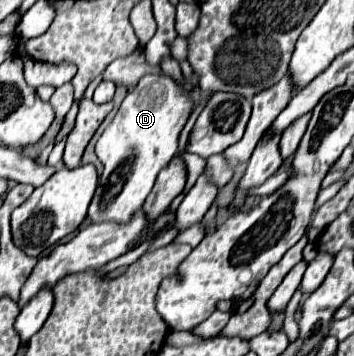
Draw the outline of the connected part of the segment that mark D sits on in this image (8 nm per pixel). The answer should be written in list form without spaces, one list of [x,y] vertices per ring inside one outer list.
[[[145,75],[137,83],[137,87],[127,93],[127,97],[121,103],[121,109],[117,111],[115,119],[109,123],[109,127],[105,129],[105,133],[101,135],[101,139],[97,141],[97,147],[95,147],[97,157],[103,163],[103,171],[101,171],[99,185],[97,185],[95,197],[91,201],[89,213],[87,213],[87,217],[93,223],[101,223],[101,221],[129,223],[131,217],[143,207],[145,197],[149,195],[159,171],[165,169],[165,165],[169,165],[169,161],[177,155],[179,133],[185,127],[187,117],[189,117],[191,107],[193,107],[193,103],[187,99],[187,91],[195,85],[197,85],[195,77],[185,79],[185,83],[179,85],[167,75]]]

